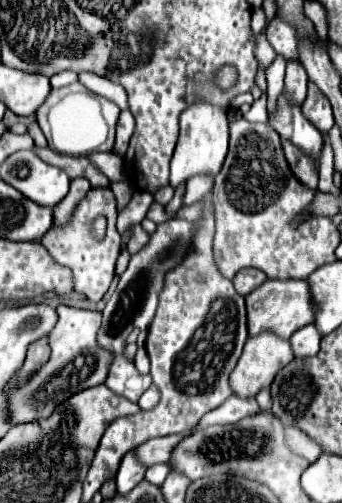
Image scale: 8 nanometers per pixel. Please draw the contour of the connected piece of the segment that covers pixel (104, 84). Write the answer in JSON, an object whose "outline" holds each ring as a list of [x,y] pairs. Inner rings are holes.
{"outline":[[[86,72],[78,74],[78,80],[80,80],[90,92],[94,92],[94,94],[98,94],[98,96],[104,96],[104,98],[108,98],[110,102],[118,104],[120,110],[126,110],[126,108],[128,108],[126,90],[124,90],[120,84],[116,84],[116,82],[108,80],[108,78],[96,76],[96,74],[86,74]]]}

